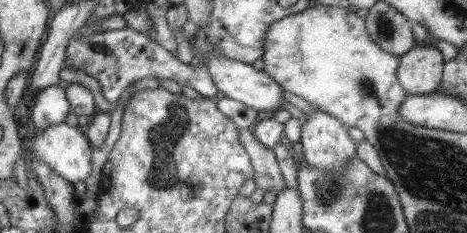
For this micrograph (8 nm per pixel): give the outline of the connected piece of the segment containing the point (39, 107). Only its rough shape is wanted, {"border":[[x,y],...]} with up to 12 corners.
{"border":[[62,86],[34,94],[31,129],[62,123],[69,112]]}

